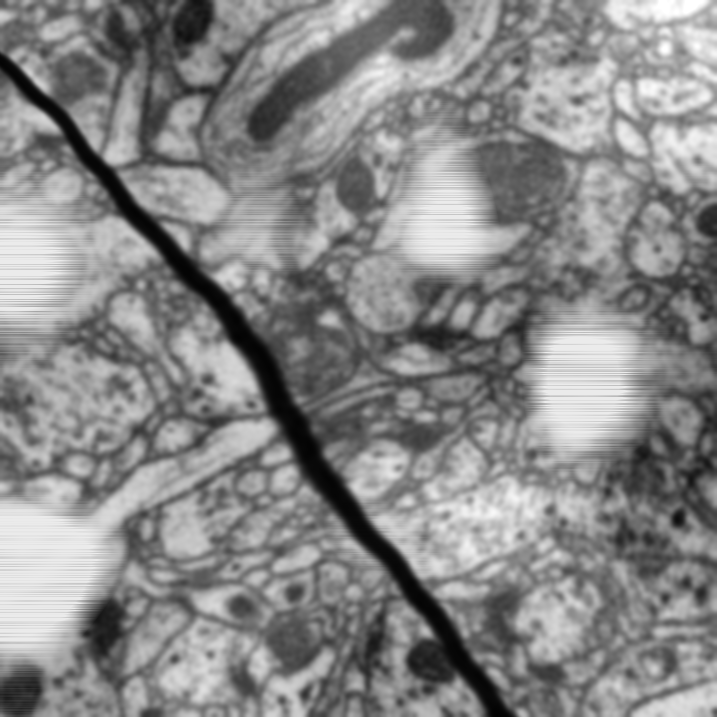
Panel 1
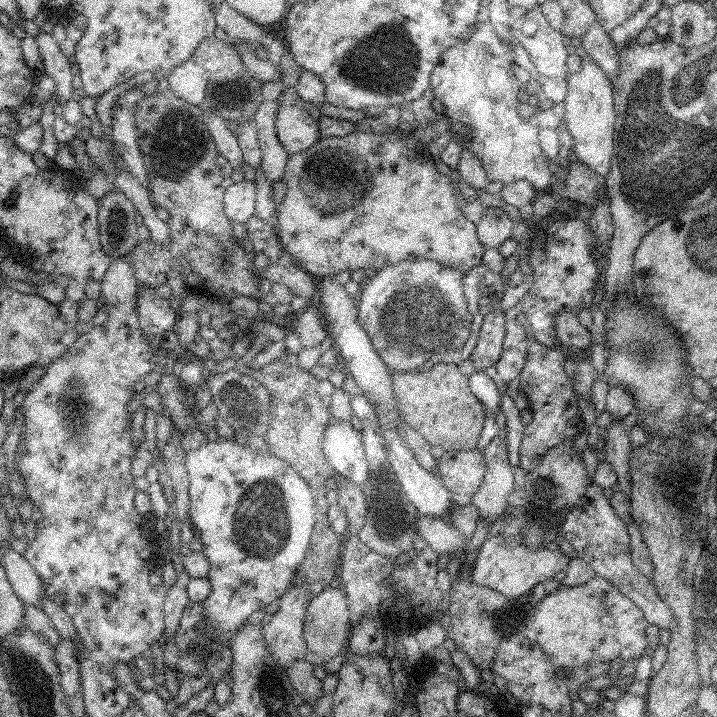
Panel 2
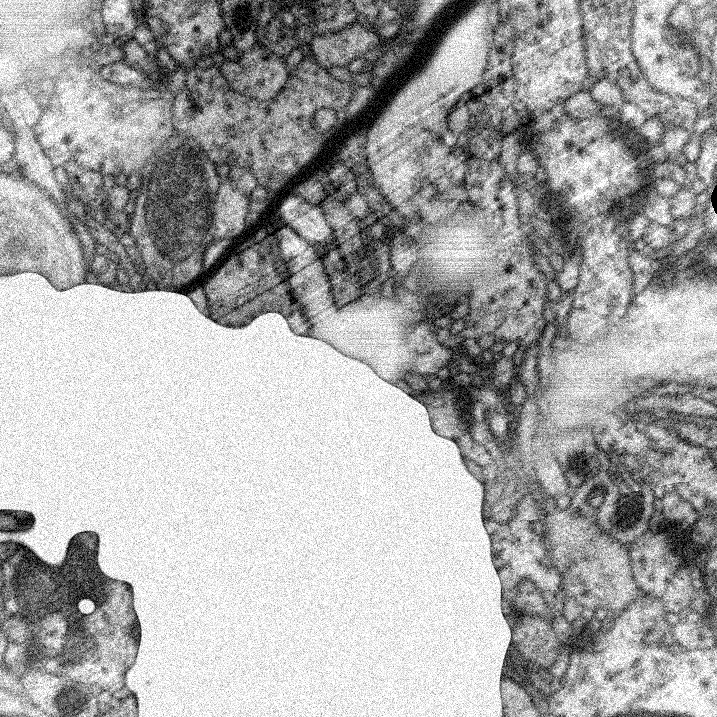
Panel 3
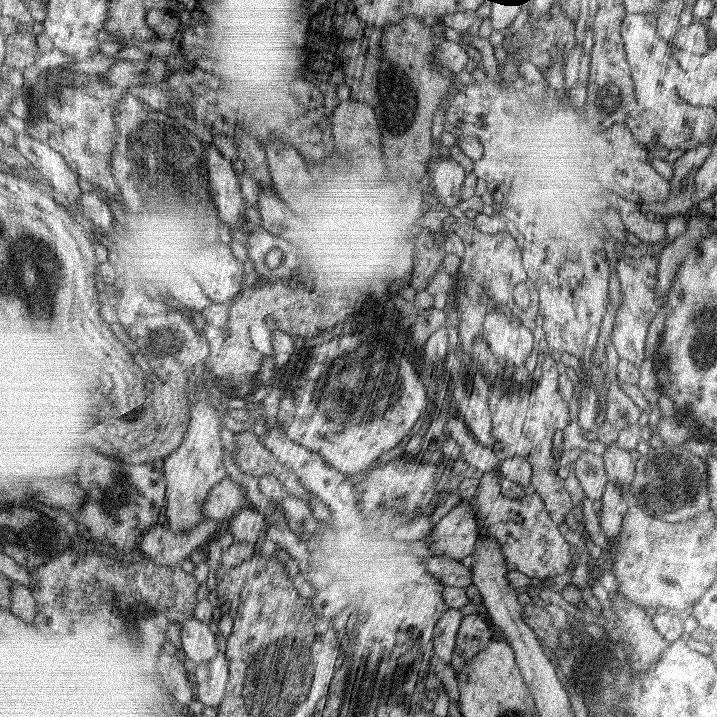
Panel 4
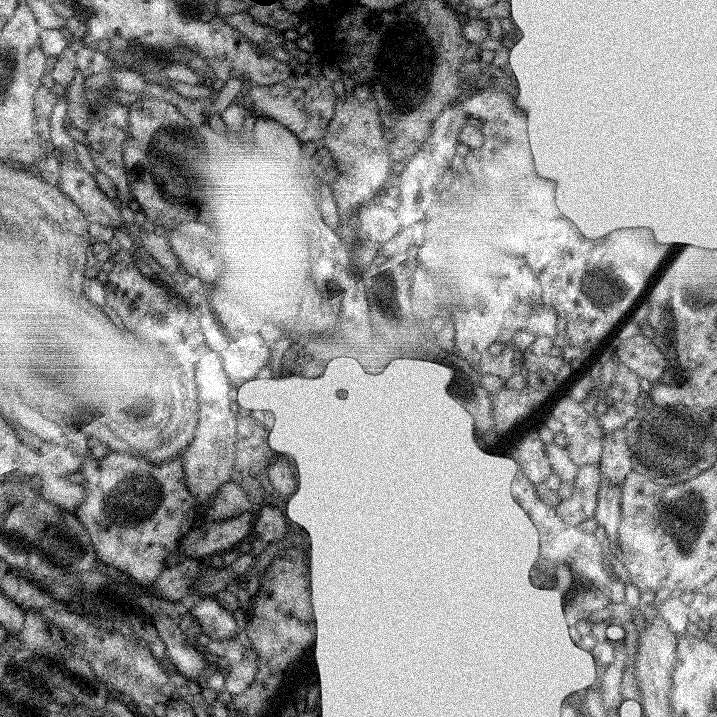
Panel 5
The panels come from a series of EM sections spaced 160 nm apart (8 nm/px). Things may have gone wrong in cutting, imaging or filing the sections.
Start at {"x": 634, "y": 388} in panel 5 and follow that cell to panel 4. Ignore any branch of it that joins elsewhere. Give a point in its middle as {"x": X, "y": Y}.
{"x": 620, "y": 411}

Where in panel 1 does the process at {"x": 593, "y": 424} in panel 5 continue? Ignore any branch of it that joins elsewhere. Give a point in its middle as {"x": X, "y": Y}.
{"x": 304, "y": 557}

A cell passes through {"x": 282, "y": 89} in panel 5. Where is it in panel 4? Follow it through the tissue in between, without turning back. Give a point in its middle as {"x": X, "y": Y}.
{"x": 277, "y": 114}

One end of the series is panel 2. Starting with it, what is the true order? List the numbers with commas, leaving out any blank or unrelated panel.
2, 3, 1, 4, 5

